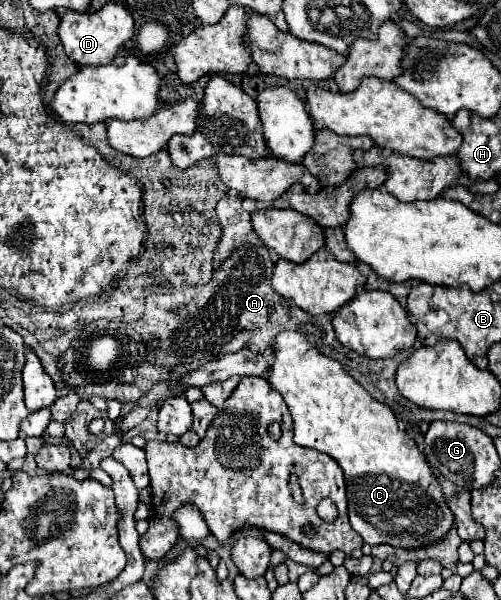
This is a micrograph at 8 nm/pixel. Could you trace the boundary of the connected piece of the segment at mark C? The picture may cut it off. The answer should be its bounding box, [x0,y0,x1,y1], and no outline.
[268,332,456,550]

